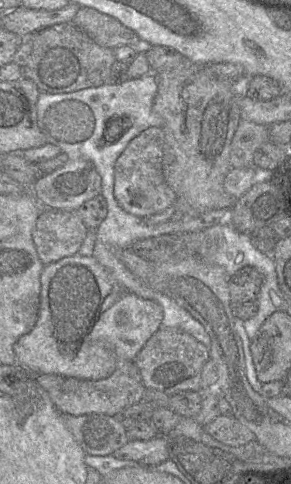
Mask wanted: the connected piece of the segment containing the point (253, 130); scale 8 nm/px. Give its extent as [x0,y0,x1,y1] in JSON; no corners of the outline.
[230,119,268,168]

